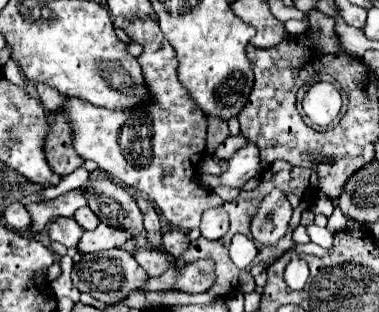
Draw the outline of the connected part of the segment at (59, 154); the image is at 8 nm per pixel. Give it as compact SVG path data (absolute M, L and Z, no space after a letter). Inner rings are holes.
M63 114L49 116L49 134L45 136L43 152L49 168L59 176L71 174L83 164L83 158L71 148L71 128Z

